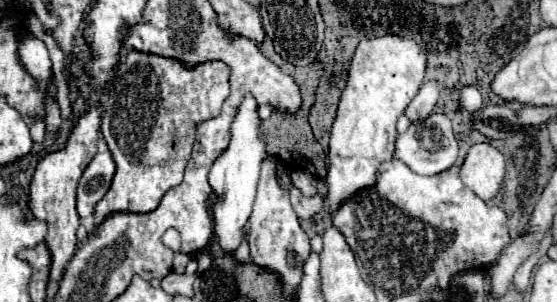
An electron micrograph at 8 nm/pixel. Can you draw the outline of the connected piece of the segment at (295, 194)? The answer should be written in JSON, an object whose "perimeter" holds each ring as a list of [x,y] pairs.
{"perimeter":[[[318,180],[317,193],[314,197],[306,197],[302,195],[300,189],[292,187],[290,189],[290,199],[292,199],[292,207],[298,215],[300,221],[312,221],[322,209],[324,209],[324,198],[327,193],[325,180]]]}

